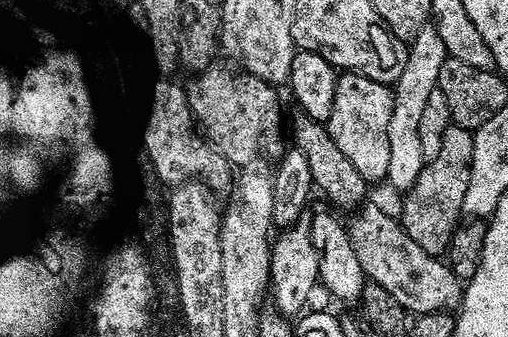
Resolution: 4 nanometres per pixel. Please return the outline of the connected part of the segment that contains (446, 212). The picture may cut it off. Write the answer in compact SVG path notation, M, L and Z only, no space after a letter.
M451 123L444 130L444 138L440 142L440 154L426 162L420 170L420 178L405 195L402 204L400 223L402 229L428 254L441 257L449 249L450 240L460 227L464 213L464 194L468 190L468 178L472 170L472 146L474 133Z

